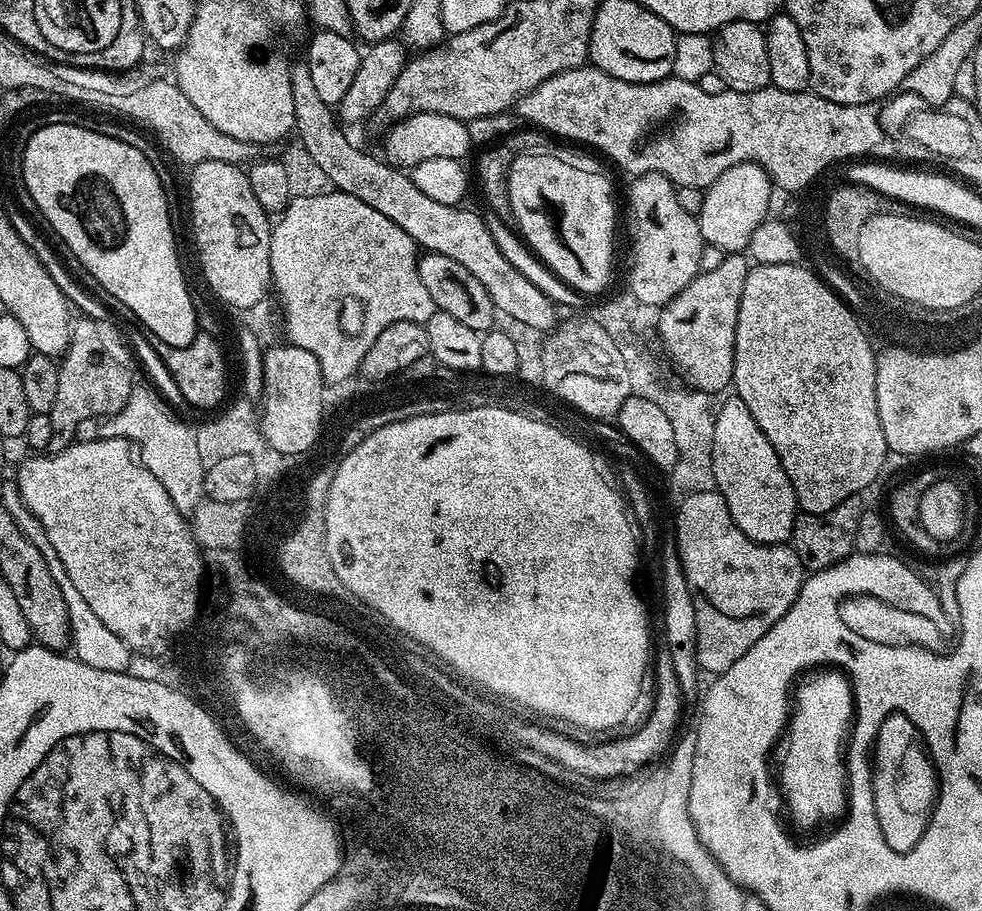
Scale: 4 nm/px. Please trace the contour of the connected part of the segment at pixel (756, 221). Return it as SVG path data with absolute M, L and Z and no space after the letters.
M743 163L730 166L704 193L698 217L700 233L705 244L718 246L726 254L740 254L747 249L754 230L769 219L774 183L760 164Z

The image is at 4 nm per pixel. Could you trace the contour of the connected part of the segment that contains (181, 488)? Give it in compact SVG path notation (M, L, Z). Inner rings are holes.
M146 386L133 387L130 398L122 410L105 419L106 438L121 436L124 440L131 440L138 446L144 469L170 494L174 506L180 512L192 514L200 502L205 499L204 473L202 457L198 454L198 445L195 442L195 431L189 429L179 420L177 413L167 401L157 392L156 388Z

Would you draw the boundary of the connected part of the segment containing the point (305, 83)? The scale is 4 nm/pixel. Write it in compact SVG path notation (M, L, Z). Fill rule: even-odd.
M293 63L288 73L294 94L295 135L300 135L301 146L308 151L317 170L332 183L331 187L335 191L350 194L366 202L366 206L374 206L374 210L378 210L380 214L386 214L390 222L402 226L402 230L406 230L406 234L410 234L410 238L425 253L437 252L466 266L466 270L470 270L470 274L474 274L474 278L478 278L478 282L486 286L486 294L490 294L499 315L509 315L520 322L526 322L526 325L534 326L543 334L556 328L557 303L510 264L509 259L498 248L498 243L494 242L487 222L479 211L471 212L465 206L443 204L434 202L434 198L426 198L426 194L422 194L422 190L414 186L407 171L385 162L379 155L371 156L370 153L355 148L344 137L345 129L338 123L333 109L322 102L313 80L310 79L307 63Z

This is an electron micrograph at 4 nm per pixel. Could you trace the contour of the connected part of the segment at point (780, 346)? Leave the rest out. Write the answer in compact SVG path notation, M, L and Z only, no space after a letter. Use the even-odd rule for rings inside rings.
M797 262L795 264L756 264L749 267L748 277L746 278L746 286L742 290L742 302L738 310L738 326L736 327L736 349L734 350L734 370L732 371L731 387L734 389L735 395L740 397L742 402L746 402L746 407L750 410L750 414L754 414L754 422L758 422L758 426L762 430L762 434L766 434L766 438L770 438L770 446L774 446L774 454L778 454L778 462L782 462L782 470L786 470L786 478L790 478L790 482L794 486L794 494L796 495L796 503L801 513L809 512L810 514L823 514L826 510L834 510L834 506L841 504L843 500L848 500L852 496L860 496L863 493L863 488L868 488L880 476L880 471L884 468L884 459L890 456L888 450L888 443L884 437L882 430L882 422L878 418L878 402L876 401L876 357L877 353L872 352L872 344L868 341L868 336L864 333L862 325L856 321L857 313L852 310L821 279L815 271L812 272L808 268L803 268L803 263Z

